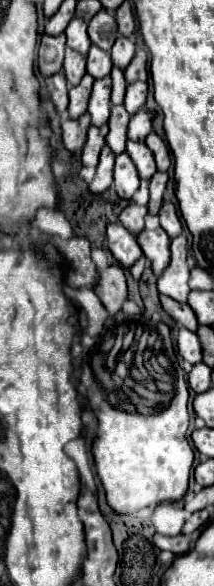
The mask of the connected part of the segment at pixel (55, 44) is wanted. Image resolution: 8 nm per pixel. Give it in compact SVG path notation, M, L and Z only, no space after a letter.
M44 35L38 49L38 69L42 77L50 77L52 73L58 73L62 69L64 61L64 47L66 37L64 35Z

